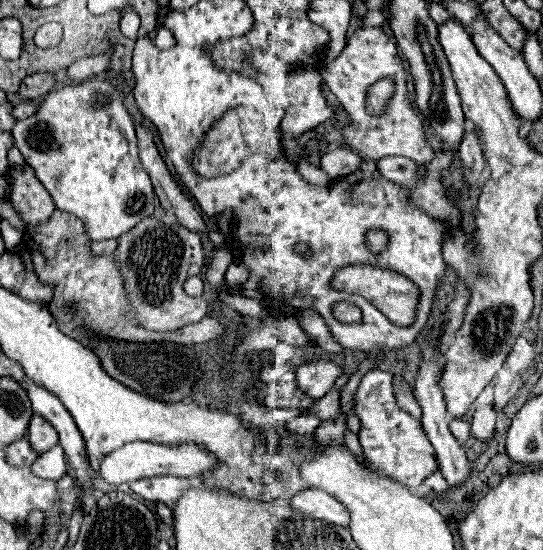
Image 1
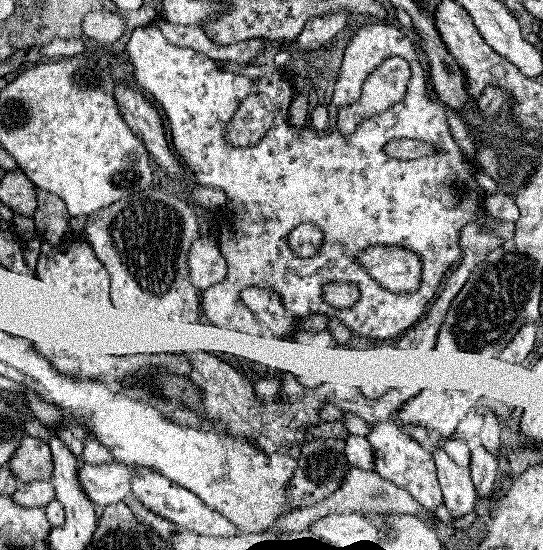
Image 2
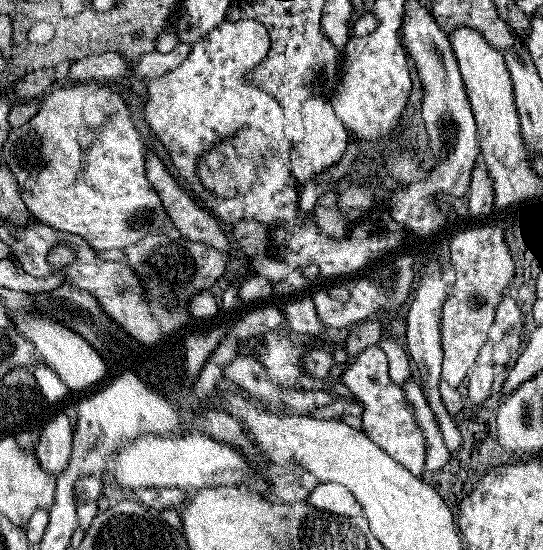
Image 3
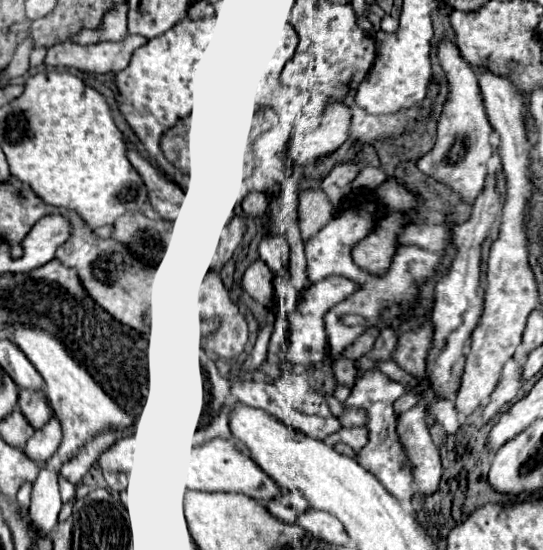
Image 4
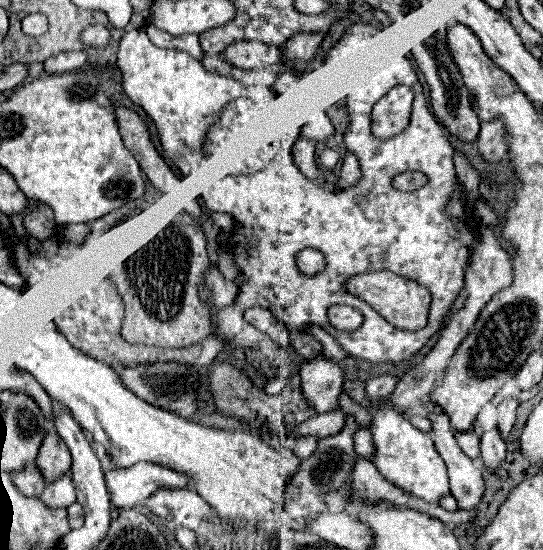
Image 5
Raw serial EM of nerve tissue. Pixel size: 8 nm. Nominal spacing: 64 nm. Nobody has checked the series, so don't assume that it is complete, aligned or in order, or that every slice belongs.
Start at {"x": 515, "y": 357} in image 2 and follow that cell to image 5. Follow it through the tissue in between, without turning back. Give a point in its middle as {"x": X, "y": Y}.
{"x": 533, "y": 370}

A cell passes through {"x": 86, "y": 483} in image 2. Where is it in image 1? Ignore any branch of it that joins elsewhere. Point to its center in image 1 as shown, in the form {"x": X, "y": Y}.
{"x": 134, "y": 461}

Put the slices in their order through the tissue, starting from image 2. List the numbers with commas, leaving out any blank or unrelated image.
2, 5, 1, 3, 4

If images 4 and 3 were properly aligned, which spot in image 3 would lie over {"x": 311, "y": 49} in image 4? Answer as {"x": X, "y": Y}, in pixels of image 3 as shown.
{"x": 284, "y": 54}

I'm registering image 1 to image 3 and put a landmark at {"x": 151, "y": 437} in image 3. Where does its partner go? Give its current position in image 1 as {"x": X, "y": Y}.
{"x": 147, "y": 440}

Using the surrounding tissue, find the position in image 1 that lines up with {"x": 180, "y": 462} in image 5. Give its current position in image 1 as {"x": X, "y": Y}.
{"x": 167, "y": 445}

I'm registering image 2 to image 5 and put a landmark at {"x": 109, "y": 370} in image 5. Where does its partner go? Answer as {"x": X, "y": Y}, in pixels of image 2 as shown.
{"x": 93, "y": 377}

